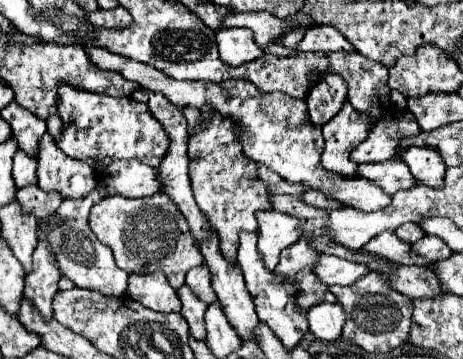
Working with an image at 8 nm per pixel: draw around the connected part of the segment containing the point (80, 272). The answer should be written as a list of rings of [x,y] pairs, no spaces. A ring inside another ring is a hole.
[[[99,184],[97,190],[91,192],[91,196],[87,196],[87,198],[81,198],[81,200],[65,198],[63,204],[55,212],[55,224],[49,226],[49,230],[45,230],[39,224],[37,236],[45,234],[49,250],[53,250],[53,256],[55,256],[55,262],[57,262],[57,268],[59,268],[61,276],[67,276],[79,288],[97,290],[105,296],[125,296],[127,294],[127,278],[129,278],[127,272],[123,272],[115,264],[111,250],[93,236],[93,232],[89,228],[89,222],[87,222],[93,204],[97,204],[105,194],[107,194],[105,186]]]

